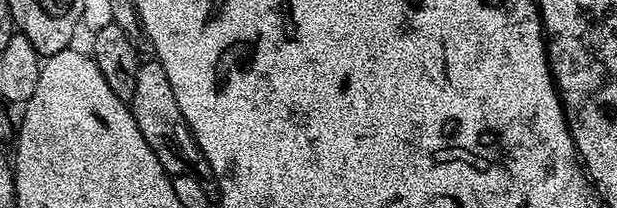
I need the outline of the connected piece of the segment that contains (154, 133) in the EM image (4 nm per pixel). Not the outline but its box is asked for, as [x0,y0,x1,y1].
[131,59,215,185]

